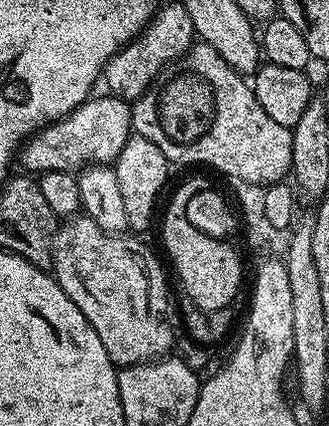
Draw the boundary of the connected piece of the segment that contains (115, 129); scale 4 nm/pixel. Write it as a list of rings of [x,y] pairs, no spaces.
[[[110,94],[92,95],[81,106],[77,106],[62,120],[47,124],[28,136],[17,160],[27,174],[44,172],[78,173],[93,165],[114,165],[125,142],[133,134],[131,127],[131,104],[120,96]]]

